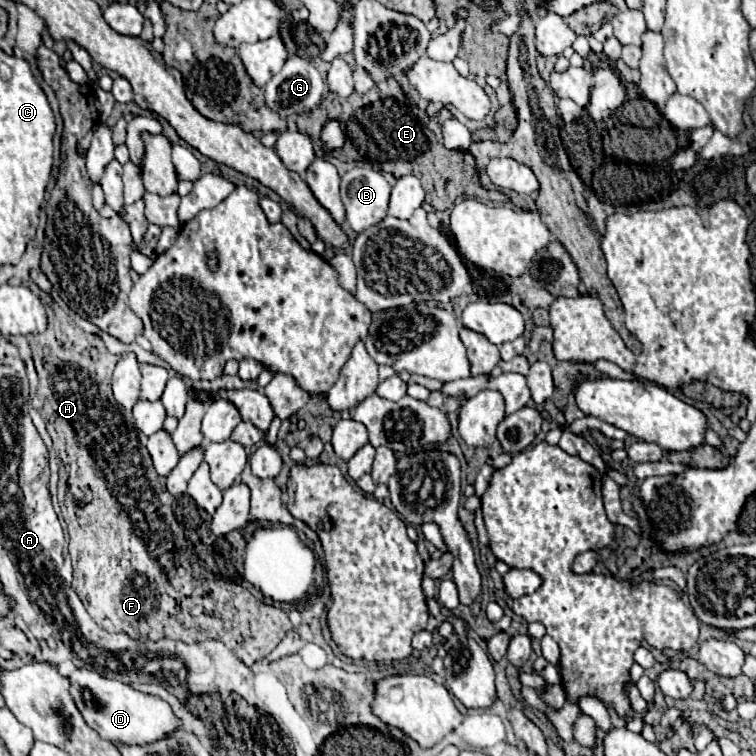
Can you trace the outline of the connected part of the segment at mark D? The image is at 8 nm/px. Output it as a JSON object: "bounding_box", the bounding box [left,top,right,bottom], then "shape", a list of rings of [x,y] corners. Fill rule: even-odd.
{"bounding_box":[69,670,181,744],"shape":[[[75,670],[69,676],[69,694],[73,696],[75,706],[83,714],[87,726],[99,732],[101,738],[109,742],[125,742],[125,744],[149,744],[161,738],[163,734],[181,728],[179,720],[173,716],[171,706],[157,696],[149,696],[143,692],[133,690],[131,686],[101,678],[93,670]]]}

